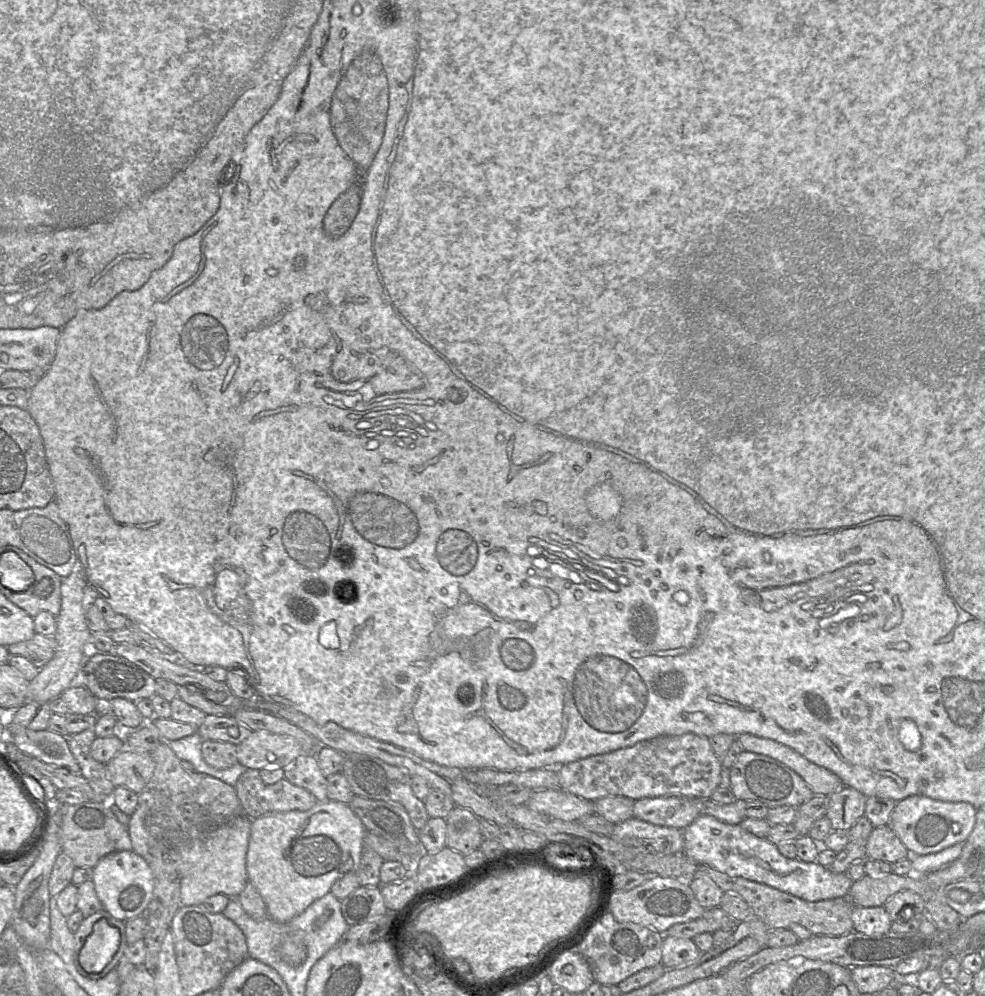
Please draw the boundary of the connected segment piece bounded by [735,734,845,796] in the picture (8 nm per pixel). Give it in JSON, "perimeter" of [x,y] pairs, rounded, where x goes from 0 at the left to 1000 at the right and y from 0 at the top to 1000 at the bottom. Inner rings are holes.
{"perimeter":[[[752,737],[746,742],[754,754],[782,759],[804,772],[821,788],[826,798],[843,799],[858,789],[850,778],[794,746],[762,737]]]}

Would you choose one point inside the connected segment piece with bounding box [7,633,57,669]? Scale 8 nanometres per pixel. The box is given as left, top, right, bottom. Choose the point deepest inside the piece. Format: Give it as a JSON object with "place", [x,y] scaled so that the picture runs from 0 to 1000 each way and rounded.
{"place":[40,653]}

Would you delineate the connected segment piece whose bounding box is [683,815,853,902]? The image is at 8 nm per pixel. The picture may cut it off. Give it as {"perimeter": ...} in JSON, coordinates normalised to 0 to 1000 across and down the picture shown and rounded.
{"perimeter":[[[710,818],[693,832],[693,842],[693,857],[707,866],[721,869],[740,880],[783,890],[821,906],[861,901],[866,888],[857,877],[847,877],[829,865],[798,861],[778,841],[766,839],[751,827],[738,827],[721,818]]]}

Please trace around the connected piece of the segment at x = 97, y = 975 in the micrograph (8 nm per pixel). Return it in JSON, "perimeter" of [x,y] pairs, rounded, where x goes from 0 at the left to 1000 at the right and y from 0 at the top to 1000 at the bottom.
{"perimeter":[[[107,914],[101,915],[84,924],[75,937],[76,948],[74,965],[79,976],[92,984],[101,984],[116,974],[130,951],[128,926],[119,924]]]}

